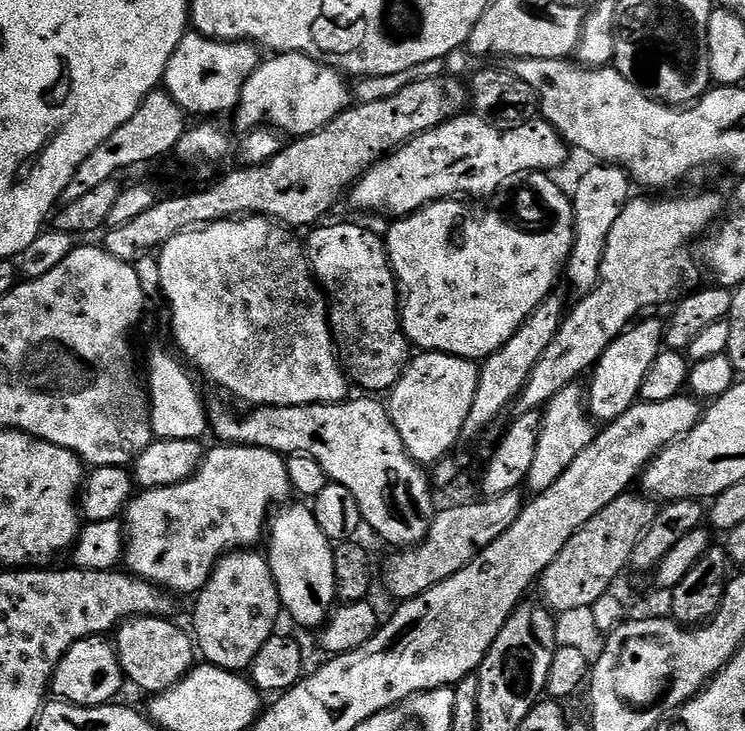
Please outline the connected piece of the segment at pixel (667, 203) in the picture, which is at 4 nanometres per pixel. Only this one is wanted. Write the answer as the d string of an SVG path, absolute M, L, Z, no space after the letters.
M716 192L680 196L677 200L629 200L610 230L596 289L579 297L575 301L576 309L565 315L558 334L554 334L554 342L546 346L546 354L538 358L538 366L534 366L528 384L520 391L519 411L526 413L543 409L554 394L577 383L583 372L584 375L591 373L610 342L644 314L639 312L666 303L679 290L680 279L684 276L684 260L680 257L684 247L695 236L702 235L708 224L716 219L719 221L725 215L723 212L724 200Z

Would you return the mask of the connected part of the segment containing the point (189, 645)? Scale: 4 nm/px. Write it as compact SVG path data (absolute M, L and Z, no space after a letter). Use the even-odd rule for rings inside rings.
M141 616L124 621L115 633L116 653L125 677L131 683L133 680L147 694L166 692L173 688L197 663L198 649L193 637L172 622L171 619L158 616Z

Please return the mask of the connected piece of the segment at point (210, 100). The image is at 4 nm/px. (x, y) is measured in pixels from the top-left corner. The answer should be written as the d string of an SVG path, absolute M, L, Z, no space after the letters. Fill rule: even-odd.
M189 31L178 42L178 50L170 58L164 71L163 91L178 102L186 114L192 112L196 118L216 118L219 112L231 113L240 102L240 95L250 74L262 63L257 45L231 40L211 40L199 32Z

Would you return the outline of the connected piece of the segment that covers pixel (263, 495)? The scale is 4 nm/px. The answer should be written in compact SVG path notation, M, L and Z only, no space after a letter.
M225 443L223 446L216 447L220 448L214 449L213 452L211 449L200 464L200 469L186 482L178 482L174 486L166 486L165 488L149 488L133 495L132 503L126 509L126 517L128 516L128 520L126 519L126 568L131 575L139 576L141 580L149 580L152 584L157 584L160 588L173 594L181 594L180 592L198 594L208 584L208 580L212 577L212 571L216 569L217 562L223 556L237 550L251 549L256 546L260 539L260 543L265 539L266 525L269 523L270 513L277 506L283 505L293 495L287 459L281 453L271 452L265 448L255 448L249 444Z

